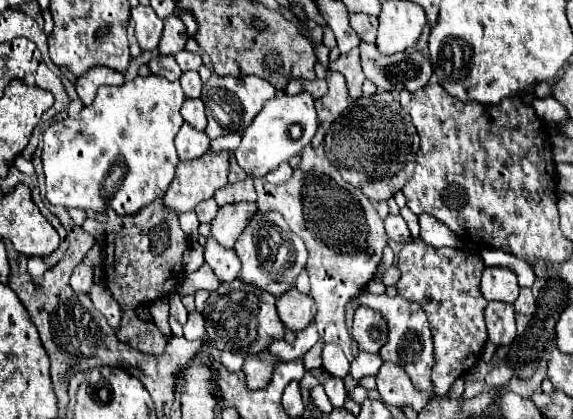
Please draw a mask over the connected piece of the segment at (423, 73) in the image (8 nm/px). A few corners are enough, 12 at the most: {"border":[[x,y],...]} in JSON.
{"border":[[361,42],[361,66],[379,90],[415,92],[431,74],[421,52],[381,54]]}

